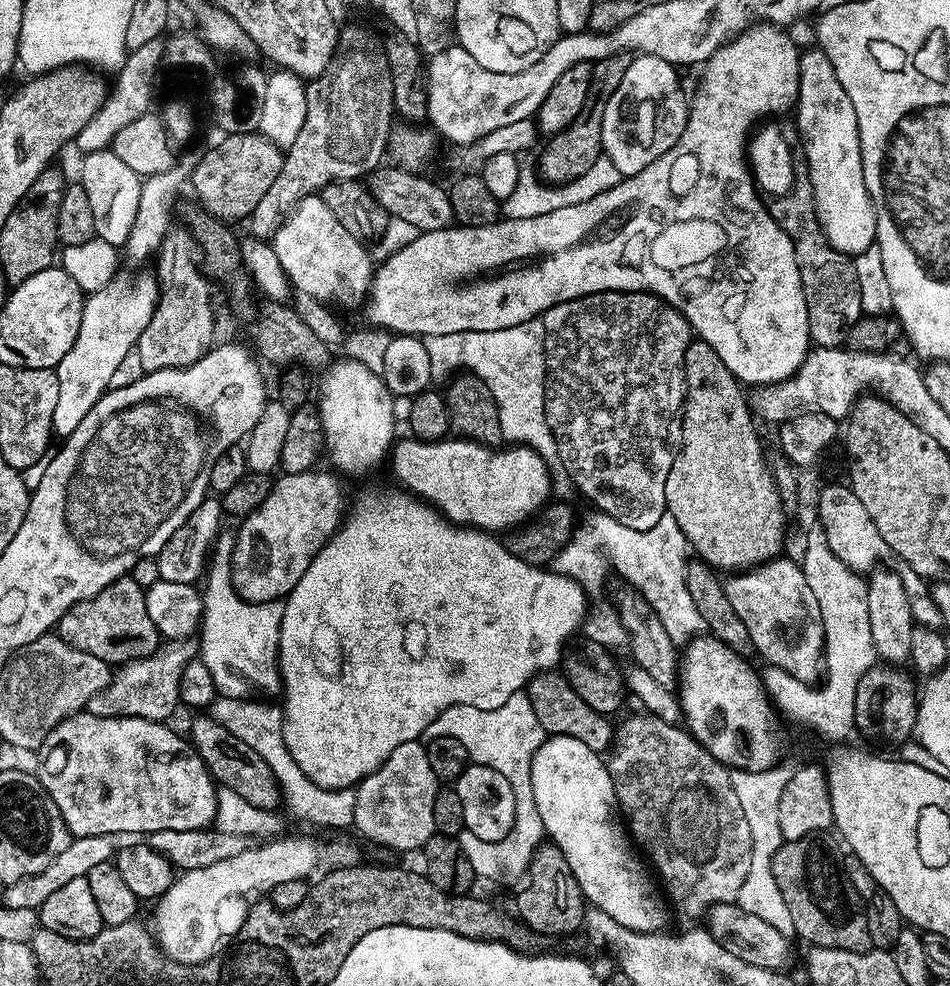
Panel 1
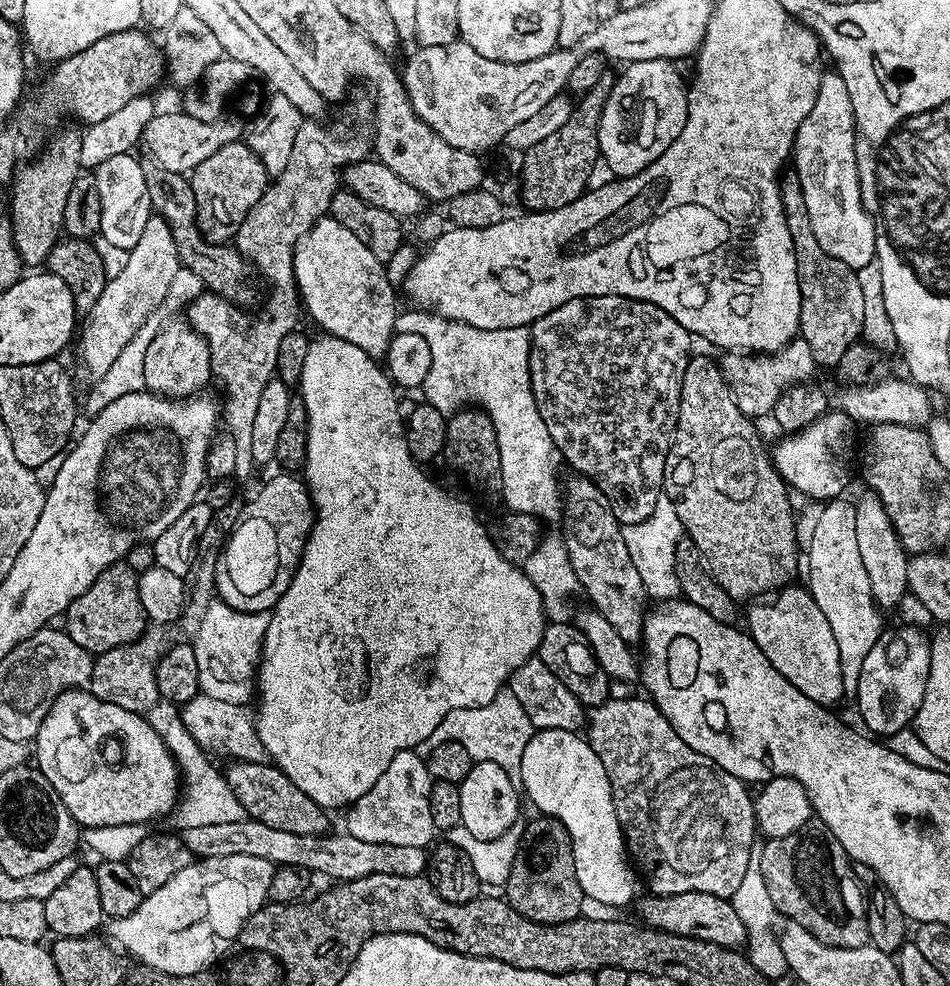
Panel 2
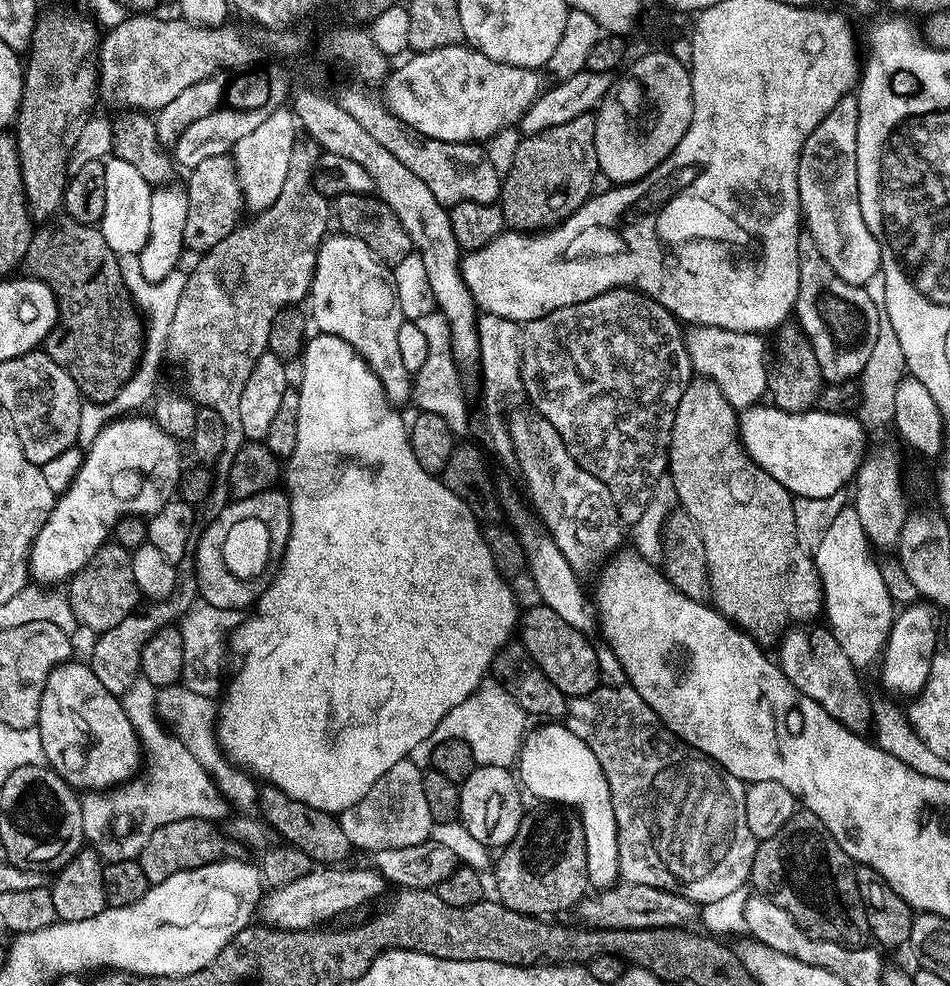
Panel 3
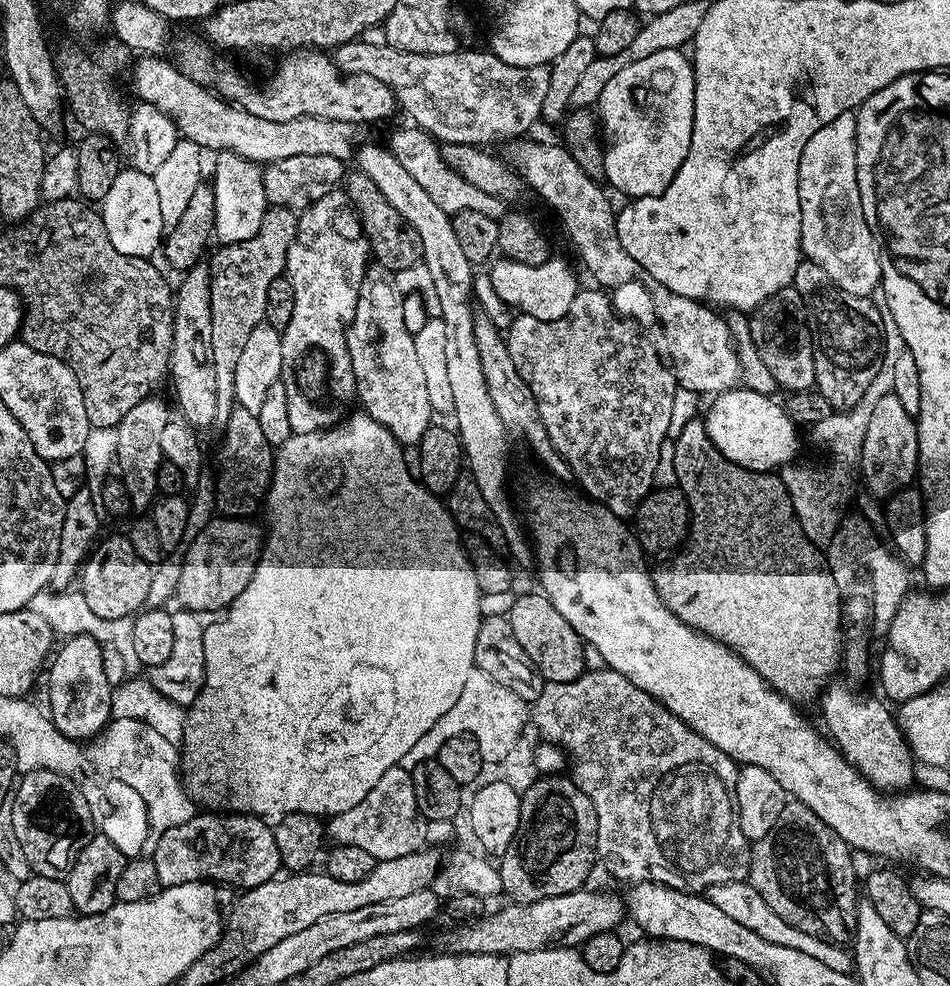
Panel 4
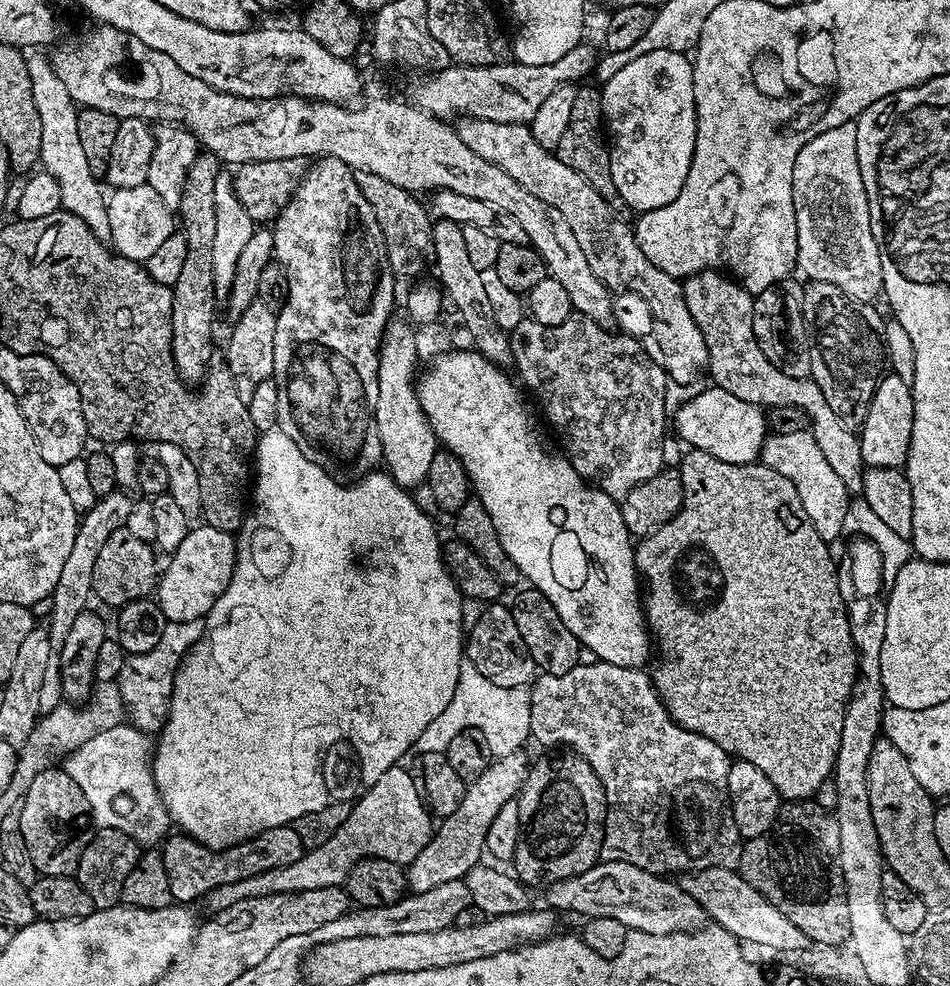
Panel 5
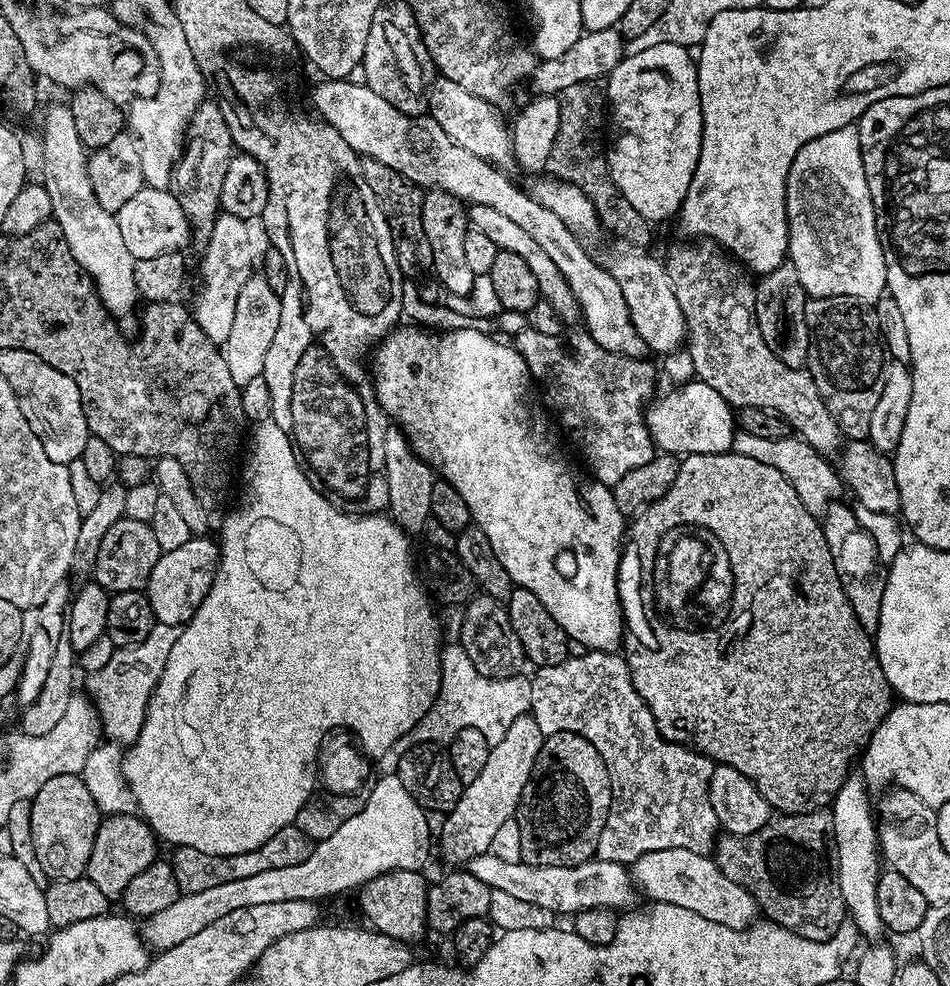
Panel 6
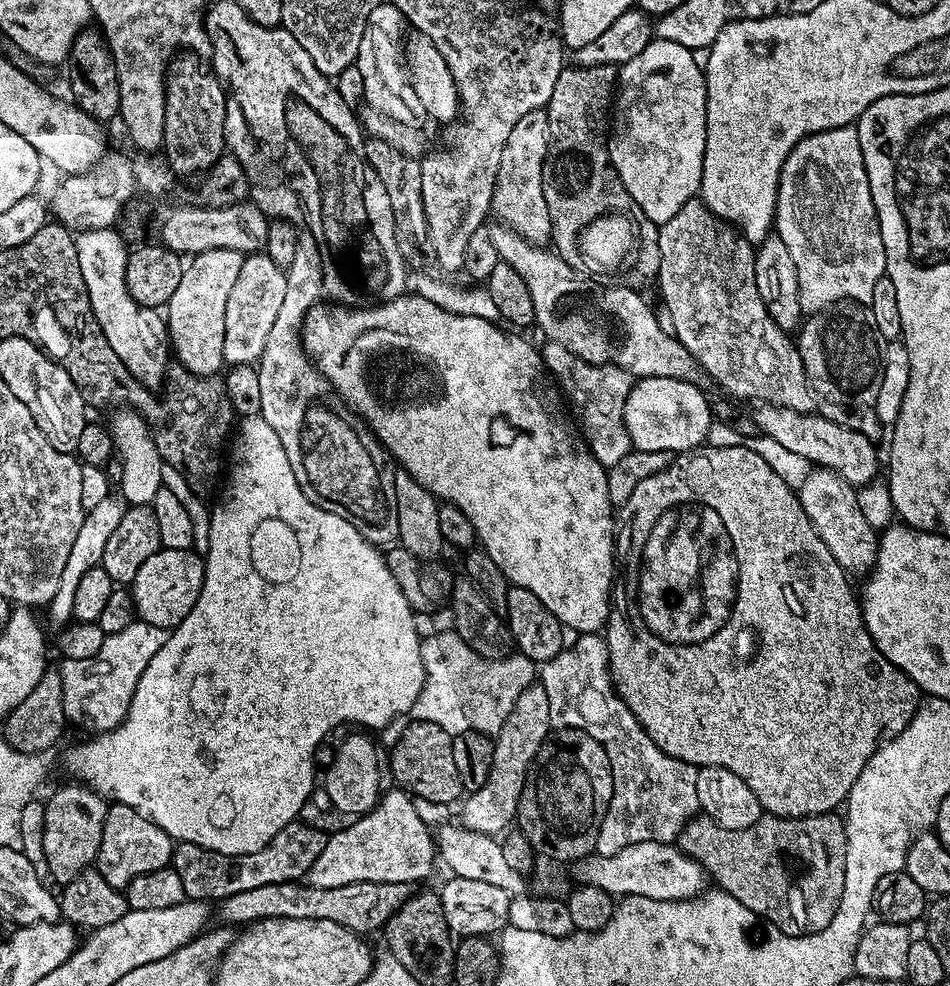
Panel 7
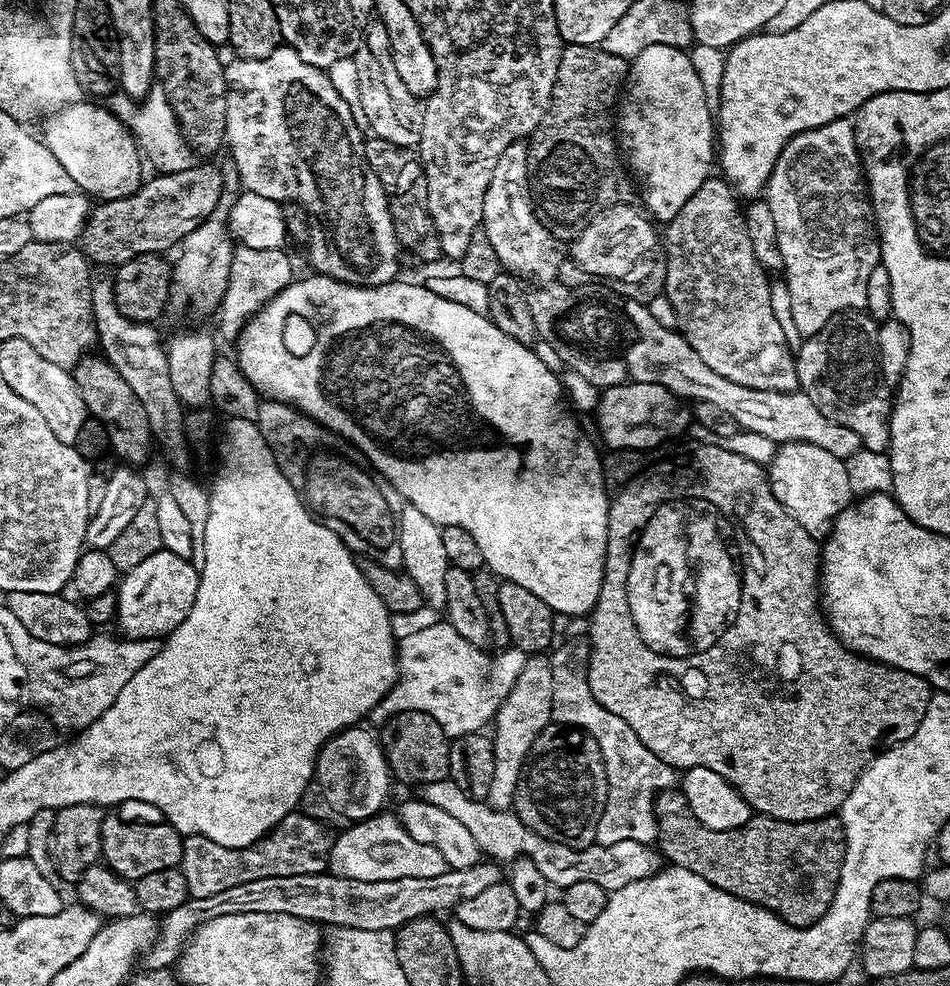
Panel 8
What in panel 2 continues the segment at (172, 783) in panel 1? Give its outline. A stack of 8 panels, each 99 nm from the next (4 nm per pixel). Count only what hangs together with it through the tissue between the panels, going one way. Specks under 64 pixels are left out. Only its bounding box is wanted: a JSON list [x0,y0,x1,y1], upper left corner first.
[34,687,182,829]

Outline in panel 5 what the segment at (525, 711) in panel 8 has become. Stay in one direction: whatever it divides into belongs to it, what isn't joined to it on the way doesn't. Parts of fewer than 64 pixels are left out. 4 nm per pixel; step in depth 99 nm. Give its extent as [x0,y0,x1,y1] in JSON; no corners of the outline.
[406,752,529,893]

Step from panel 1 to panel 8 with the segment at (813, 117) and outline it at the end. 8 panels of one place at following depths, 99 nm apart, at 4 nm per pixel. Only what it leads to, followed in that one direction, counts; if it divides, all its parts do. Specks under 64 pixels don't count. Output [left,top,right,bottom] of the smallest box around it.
[766,119,880,338]

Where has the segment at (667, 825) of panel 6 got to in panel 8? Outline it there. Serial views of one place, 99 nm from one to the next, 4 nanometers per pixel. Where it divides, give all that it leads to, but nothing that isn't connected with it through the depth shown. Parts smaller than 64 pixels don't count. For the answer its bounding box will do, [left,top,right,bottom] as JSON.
[550,639,669,846]

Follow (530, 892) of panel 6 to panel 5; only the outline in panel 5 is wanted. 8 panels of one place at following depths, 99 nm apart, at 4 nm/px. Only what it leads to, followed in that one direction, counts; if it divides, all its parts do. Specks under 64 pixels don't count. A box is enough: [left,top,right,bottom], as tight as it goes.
[546,860,706,934]

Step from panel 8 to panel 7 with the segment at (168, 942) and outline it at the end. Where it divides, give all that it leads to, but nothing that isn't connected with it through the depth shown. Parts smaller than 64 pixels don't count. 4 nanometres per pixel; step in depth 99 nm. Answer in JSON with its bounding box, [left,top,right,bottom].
[218,882,410,934]

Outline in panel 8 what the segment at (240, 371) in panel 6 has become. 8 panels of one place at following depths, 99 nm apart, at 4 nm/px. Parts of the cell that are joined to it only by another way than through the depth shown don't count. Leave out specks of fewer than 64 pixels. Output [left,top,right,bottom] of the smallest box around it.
[218,246,293,341]

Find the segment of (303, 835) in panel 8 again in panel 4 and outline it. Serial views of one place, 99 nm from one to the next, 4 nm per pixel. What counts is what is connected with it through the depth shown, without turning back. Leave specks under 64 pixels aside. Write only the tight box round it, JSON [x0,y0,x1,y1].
[151,814,282,890]

